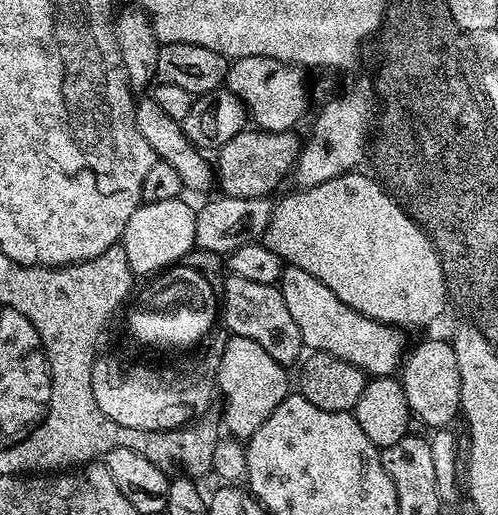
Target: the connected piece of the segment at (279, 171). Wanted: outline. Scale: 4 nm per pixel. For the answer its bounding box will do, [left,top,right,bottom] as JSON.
[216,127,299,199]

